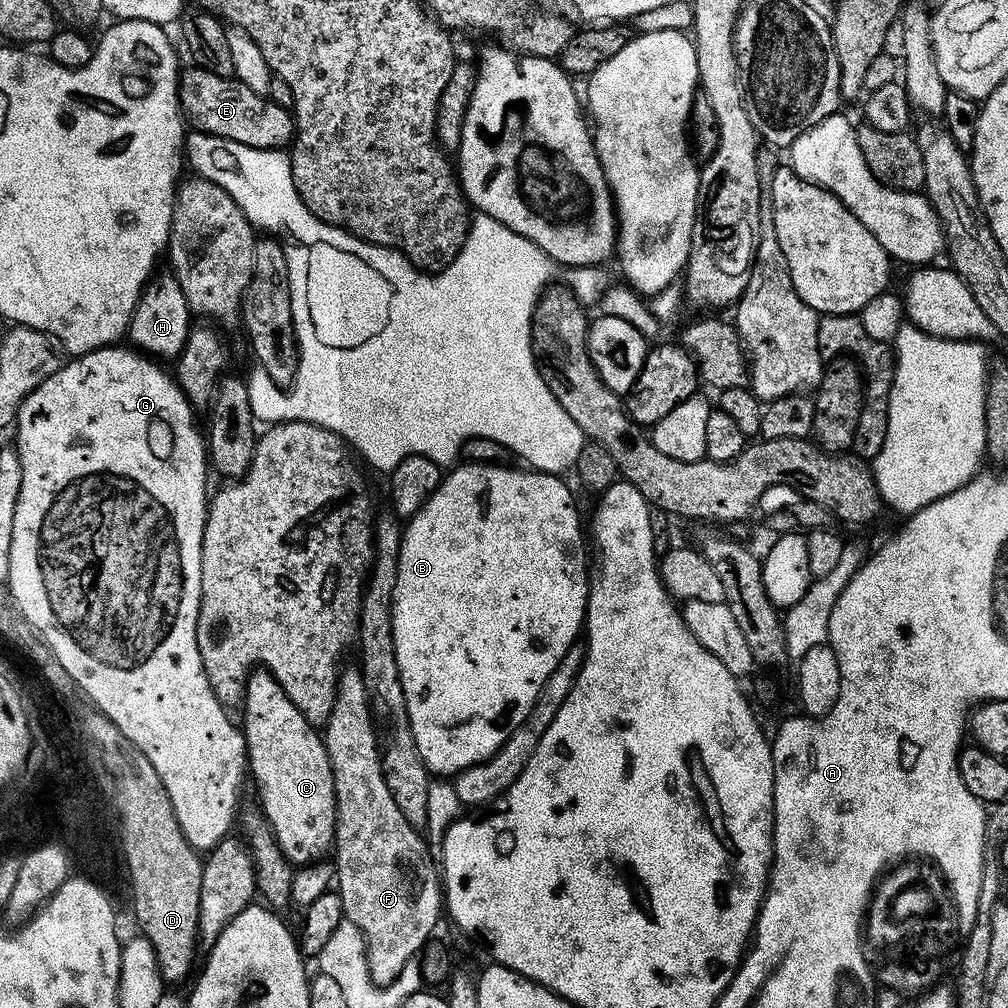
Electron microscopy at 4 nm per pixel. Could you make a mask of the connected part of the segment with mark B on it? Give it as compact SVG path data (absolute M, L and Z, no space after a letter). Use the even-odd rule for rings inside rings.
M457 463L451 469L452 472L441 479L440 485L434 490L434 494L430 494L430 498L425 504L418 509L412 517L403 525L402 539L400 541L400 553L398 554L398 578L394 582L394 598L392 599L392 629L394 630L394 646L396 647L396 657L398 658L398 674L402 682L402 690L406 694L406 710L408 711L408 725L414 734L414 742L418 746L418 754L422 754L422 762L428 767L429 773L435 774L437 777L448 776L455 777L457 772L464 768L468 768L472 764L483 764L496 751L508 741L508 735L512 733L518 726L522 726L522 722L530 714L530 710L534 706L534 702L540 699L540 691L546 682L546 678L550 678L550 674L554 674L554 670L558 666L558 662L562 662L564 655L570 650L572 644L577 643L578 637L581 635L582 629L586 624L586 613L588 611L588 589L590 587L590 568L588 572L588 560L584 557L584 536L580 533L580 516L576 513L576 504L572 501L572 492L563 484L561 477L556 474L546 472L538 472L535 470L525 470L520 468L503 468L500 464L463 464Z

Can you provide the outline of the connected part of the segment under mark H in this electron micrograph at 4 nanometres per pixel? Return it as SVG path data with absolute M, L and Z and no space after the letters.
M168 270L159 272L157 271L144 285L144 291L140 293L140 301L136 304L132 321L128 324L126 336L127 339L133 340L131 343L141 353L149 357L175 358L180 355L194 317L188 310L186 294L182 294L182 286L178 286L178 278Z

